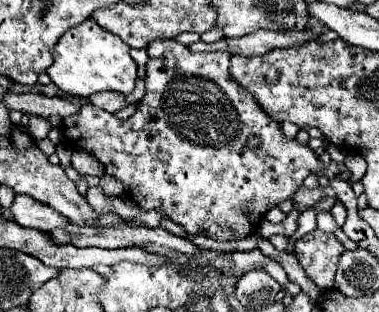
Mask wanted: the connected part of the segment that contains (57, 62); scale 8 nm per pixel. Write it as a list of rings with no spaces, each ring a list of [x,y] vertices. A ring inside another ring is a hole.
[[[84,20],[82,24],[70,28],[54,46],[54,64],[46,70],[50,80],[66,94],[92,96],[104,90],[116,90],[130,94],[136,84],[136,62],[130,58],[130,48],[112,32],[94,24],[94,20]]]

